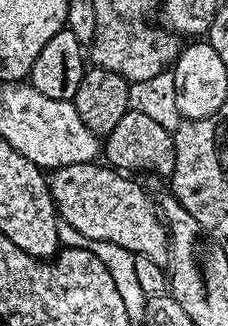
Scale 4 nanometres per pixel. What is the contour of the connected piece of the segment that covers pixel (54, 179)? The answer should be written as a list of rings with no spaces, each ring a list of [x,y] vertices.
[[[96,163],[63,165],[51,174],[48,190],[52,193],[52,201],[61,222],[74,227],[74,231],[78,231],[88,242],[109,241],[134,255],[146,255],[146,259],[154,259],[154,263],[167,266],[170,261],[170,233],[154,201],[148,198],[147,191],[138,182],[131,181],[131,176],[111,167],[99,169],[98,166]]]

